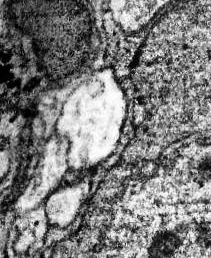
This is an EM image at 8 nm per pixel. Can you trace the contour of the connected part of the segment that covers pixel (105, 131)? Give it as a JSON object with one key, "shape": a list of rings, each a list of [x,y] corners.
{"shape":[[[110,65],[94,71],[84,83],[80,83],[70,93],[68,101],[62,107],[62,115],[56,123],[56,131],[60,135],[66,135],[70,141],[68,165],[72,169],[76,171],[94,169],[100,161],[108,159],[114,153],[126,119],[126,107],[128,107],[128,99]]]}

